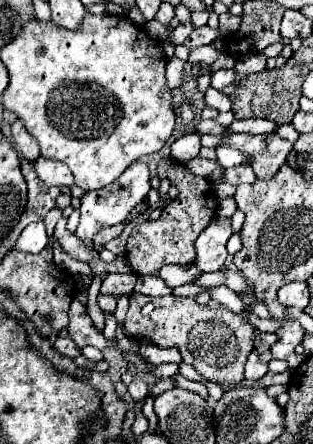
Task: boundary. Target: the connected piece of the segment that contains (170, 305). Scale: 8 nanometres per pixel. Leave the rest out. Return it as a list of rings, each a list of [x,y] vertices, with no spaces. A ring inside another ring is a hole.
[[[133,293],[129,297],[129,313],[125,317],[125,329],[135,339],[145,337],[151,339],[155,345],[179,349],[183,357],[183,362],[178,364],[179,373],[189,380],[202,382],[208,389],[209,397],[217,401],[225,392],[219,385],[231,387],[243,383],[243,367],[249,353],[253,351],[253,341],[255,341],[255,329],[251,327],[251,323],[241,319],[237,313],[231,313],[227,307],[211,309],[207,305],[195,303],[195,299],[191,297],[173,297],[173,295],[147,297],[141,293]],[[147,303],[153,303],[155,309],[148,316],[141,315],[143,305]]]

